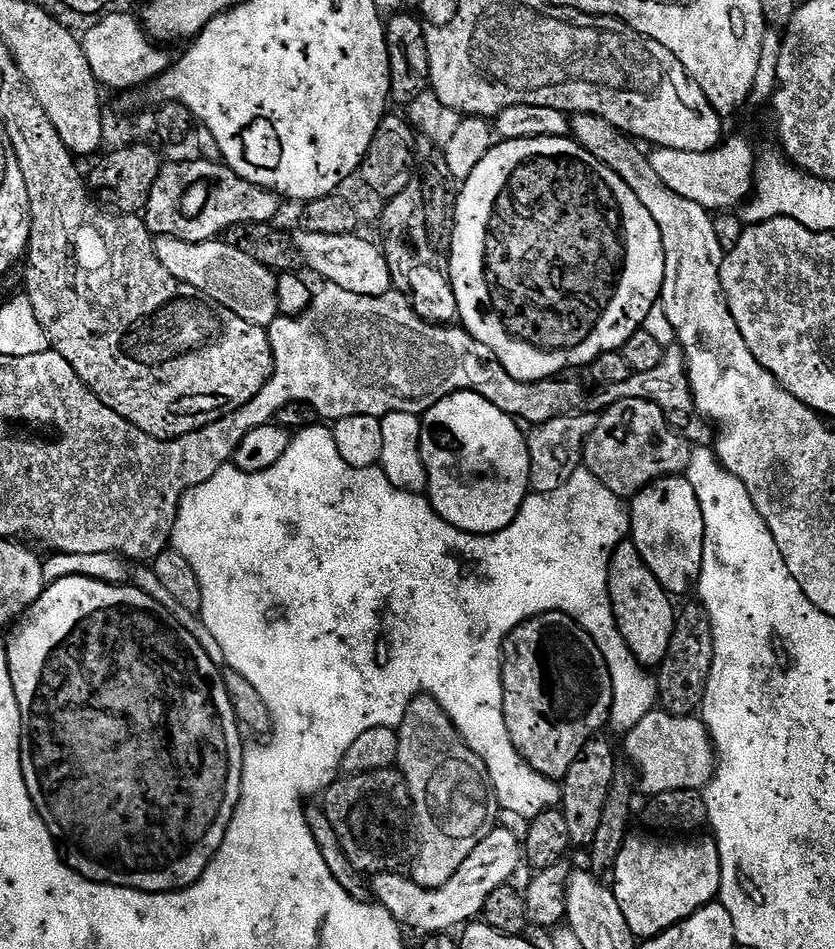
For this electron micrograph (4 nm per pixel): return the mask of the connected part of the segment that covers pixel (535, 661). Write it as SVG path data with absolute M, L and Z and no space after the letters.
M544 612L541 616L532 616L529 620L524 620L513 630L504 640L502 649L502 659L500 662L500 677L504 680L504 717L506 718L506 730L510 730L510 742L518 750L518 754L535 770L546 778L560 782L565 774L573 766L580 751L586 746L589 739L601 731L600 727L605 726L609 719L609 712L612 708L612 690L610 680L610 670L603 661L597 649L591 648L591 643L582 636L578 622L561 612Z

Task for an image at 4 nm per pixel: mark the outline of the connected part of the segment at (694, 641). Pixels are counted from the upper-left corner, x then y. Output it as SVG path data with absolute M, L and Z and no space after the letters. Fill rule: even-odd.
M691 590L686 593L668 592L666 599L670 601L676 621L668 649L664 651L658 671L655 673L659 703L666 712L671 712L676 716L686 716L699 709L708 685L708 675L714 658L712 623L707 612L708 600L699 590Z

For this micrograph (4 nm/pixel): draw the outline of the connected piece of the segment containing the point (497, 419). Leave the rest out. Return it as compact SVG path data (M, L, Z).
M468 390L452 392L423 413L420 421L420 453L422 454L422 462L426 466L426 478L428 479L426 495L433 510L446 522L450 522L450 526L461 528L464 532L469 532L475 536L489 536L492 532L510 526L510 522L514 522L518 510L524 504L524 499L530 494L530 450L528 449L528 437L525 429L521 427L516 417L498 410L498 406L490 401L487 404L468 404Z

